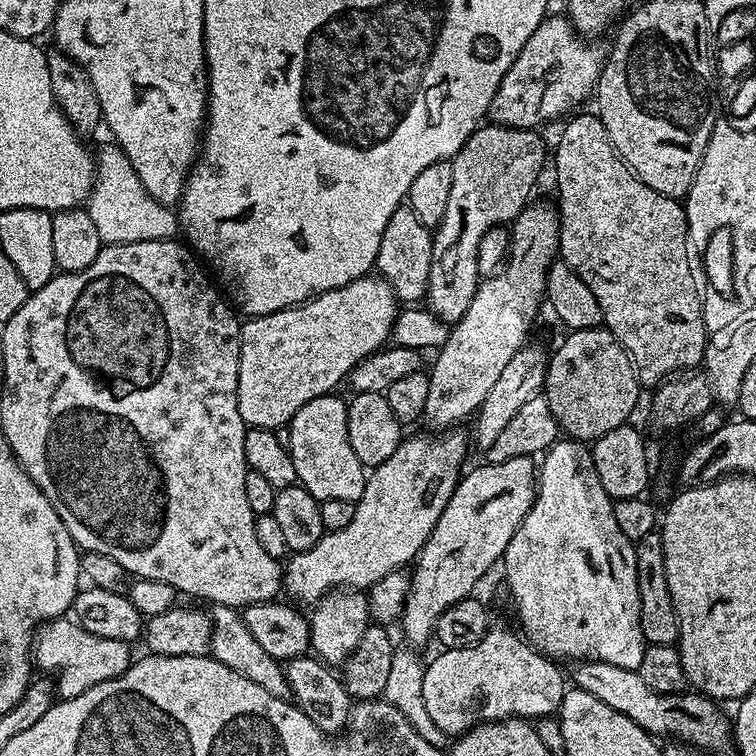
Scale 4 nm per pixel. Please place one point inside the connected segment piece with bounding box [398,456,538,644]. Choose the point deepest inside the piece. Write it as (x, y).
(488, 504)

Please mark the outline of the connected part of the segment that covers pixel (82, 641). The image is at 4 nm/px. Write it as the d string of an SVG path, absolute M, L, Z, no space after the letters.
M68 618L49 620L34 637L34 664L41 673L51 674L56 682L56 695L60 700L69 700L90 686L110 682L118 678L134 663L129 641L118 638L98 638L82 625Z

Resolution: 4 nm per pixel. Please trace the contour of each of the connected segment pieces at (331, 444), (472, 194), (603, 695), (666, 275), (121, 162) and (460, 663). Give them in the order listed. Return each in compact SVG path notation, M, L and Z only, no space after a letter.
M329 394L326 396L319 396L310 402L306 402L306 406L302 406L298 410L298 414L294 414L294 418L289 422L287 428L290 432L290 444L288 446L288 453L294 458L294 470L296 471L296 479L299 487L308 491L316 500L329 500L330 498L339 498L341 502L350 502L355 504L357 500L362 498L362 490L364 489L364 482L366 479L366 469L362 462L358 462L358 454L354 454L353 448L350 446L350 430L348 429L348 405L342 399L339 400L339 395Z
M488 122L470 134L460 153L451 159L454 179L450 185L450 198L446 202L446 214L442 214L442 222L432 232L430 282L426 297L428 311L449 326L460 320L462 314L466 314L470 302L474 302L476 287L482 279L478 270L478 248L482 236L496 225L511 225L516 215L529 207L533 199L532 191L544 168L544 140L540 134L530 128L511 128Z
M585 660L577 663L570 672L570 680L575 687L586 690L586 694L594 694L606 706L618 710L618 714L626 714L630 722L642 726L653 737L668 736L669 741L687 744L688 747L704 752L716 752L719 748L732 748L734 744L734 728L719 712L717 701L703 694L681 694L679 692L656 692L646 682L642 682L639 671L622 666L610 666L606 662Z
M581 111L581 116L573 115L568 125L560 132L560 141L556 144L556 192L560 195L558 203L558 215L560 217L560 250L559 259L566 262L576 270L576 273L590 286L594 298L598 298L598 306L602 306L603 327L609 328L618 338L621 346L628 351L628 357L636 366L636 376L640 379L641 385L659 385L669 379L673 374L683 373L685 370L696 370L703 365L704 347L708 341L708 331L704 325L704 306L702 303L701 289L696 289L696 276L692 273L692 264L688 261L690 253L690 241L688 238L688 219L684 213L683 203L677 197L658 194L658 190L650 190L646 182L636 177L635 172L624 163L624 159L616 153L616 148L608 140L606 126L602 126L599 115L591 111Z
M108 142L101 152L95 153L96 185L86 201L86 211L98 229L104 244L129 244L143 240L170 240L178 232L178 216L169 205L150 198L142 178L130 166L130 158L119 144Z
M492 626L482 642L469 648L443 649L441 656L427 661L422 698L438 730L450 738L459 738L481 722L539 718L553 715L559 709L566 691L566 676L560 673L561 665L536 651L516 632Z

